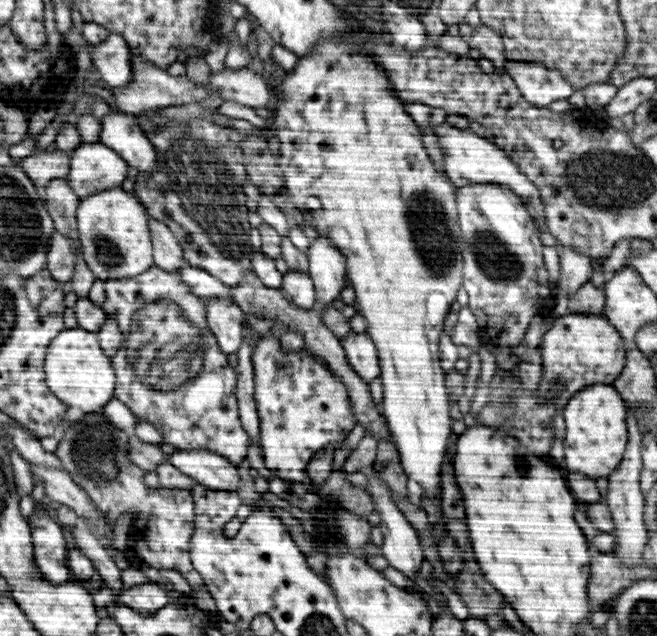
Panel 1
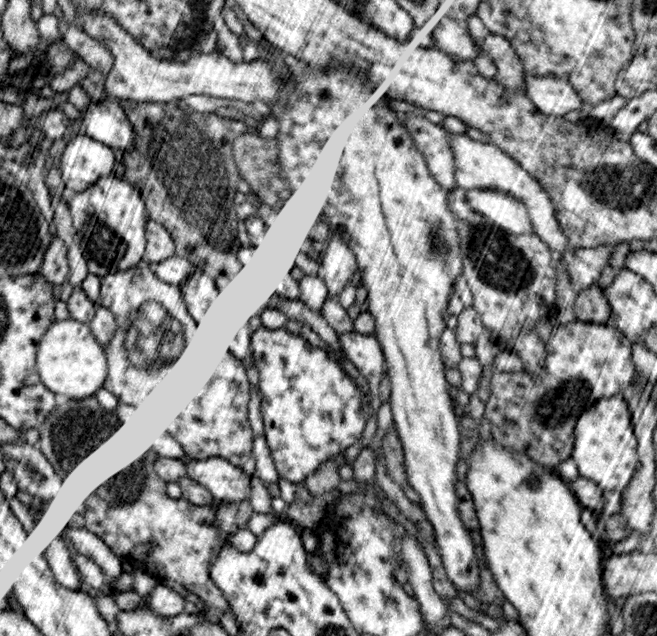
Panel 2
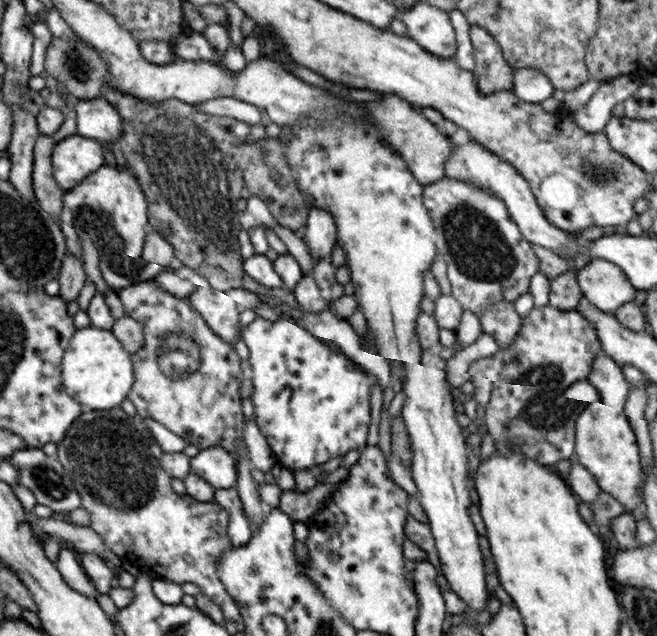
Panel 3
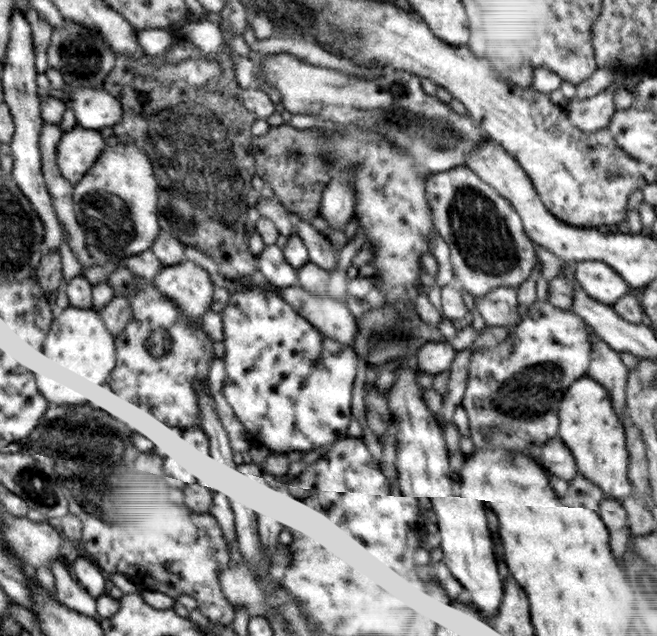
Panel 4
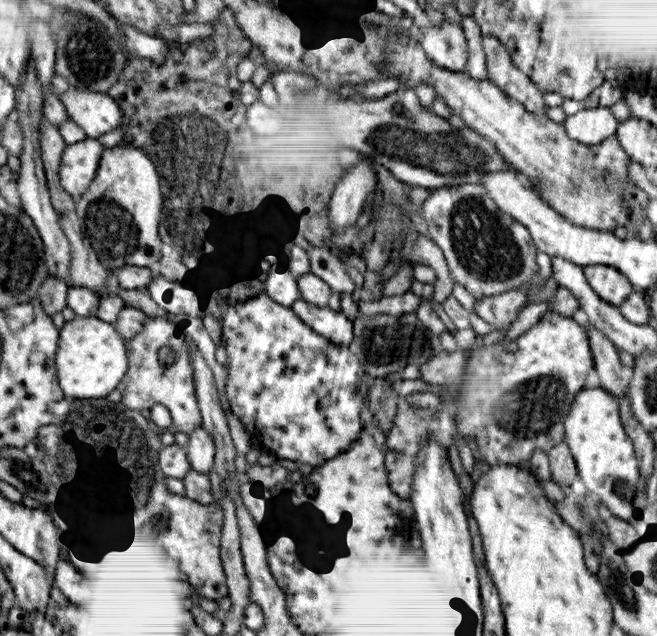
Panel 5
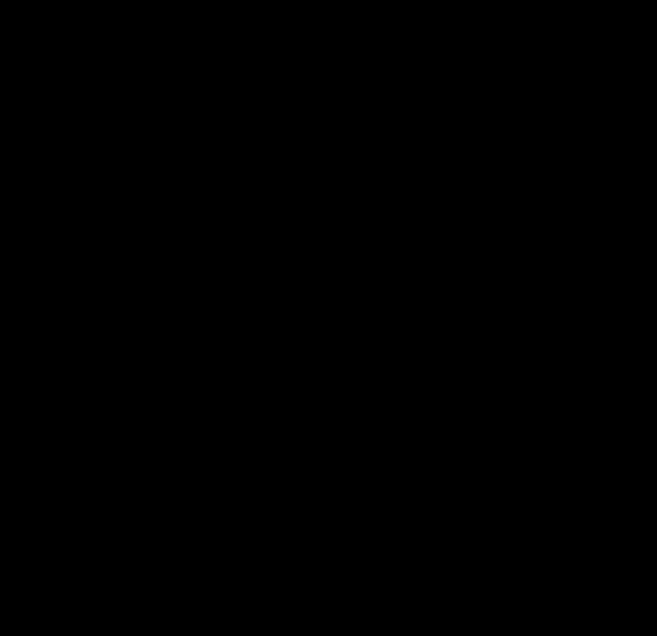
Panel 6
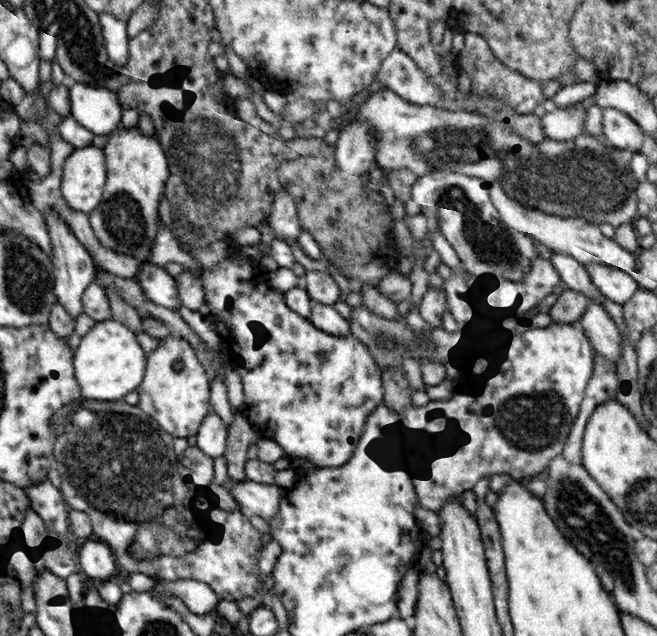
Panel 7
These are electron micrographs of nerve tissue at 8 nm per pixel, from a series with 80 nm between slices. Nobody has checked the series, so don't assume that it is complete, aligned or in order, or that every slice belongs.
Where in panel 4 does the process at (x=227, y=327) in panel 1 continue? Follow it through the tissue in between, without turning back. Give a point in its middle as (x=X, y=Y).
(x=188, y=285)

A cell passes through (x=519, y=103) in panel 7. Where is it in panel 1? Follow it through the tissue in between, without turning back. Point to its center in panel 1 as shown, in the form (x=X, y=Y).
(x=486, y=40)

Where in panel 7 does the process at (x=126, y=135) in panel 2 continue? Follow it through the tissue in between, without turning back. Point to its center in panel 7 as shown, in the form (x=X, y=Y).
(x=98, y=110)

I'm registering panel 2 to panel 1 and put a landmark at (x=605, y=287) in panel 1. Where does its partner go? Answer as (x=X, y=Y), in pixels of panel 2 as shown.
(x=614, y=294)

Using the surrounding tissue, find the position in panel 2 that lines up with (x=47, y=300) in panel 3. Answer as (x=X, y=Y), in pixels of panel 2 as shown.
(x=29, y=291)

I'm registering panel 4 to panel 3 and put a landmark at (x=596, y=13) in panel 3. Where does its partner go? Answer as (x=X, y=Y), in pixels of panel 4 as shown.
(x=605, y=3)

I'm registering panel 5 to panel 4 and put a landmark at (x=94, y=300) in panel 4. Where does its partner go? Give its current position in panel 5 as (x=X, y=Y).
(x=100, y=312)

